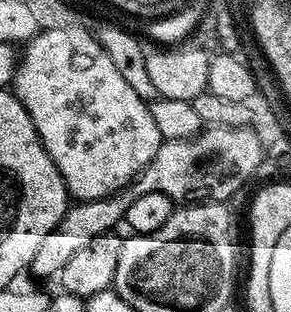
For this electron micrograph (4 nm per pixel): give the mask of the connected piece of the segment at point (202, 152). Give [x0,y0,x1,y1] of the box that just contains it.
[29,127,265,278]

